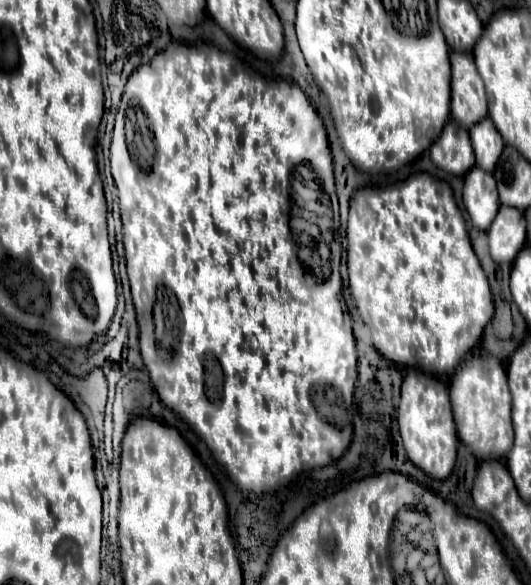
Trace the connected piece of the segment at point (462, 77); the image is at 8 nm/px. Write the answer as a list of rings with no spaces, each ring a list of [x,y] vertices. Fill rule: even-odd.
[[[450,53],[452,63],[452,117],[470,129],[486,117],[486,89],[474,69],[474,59],[466,53]]]

